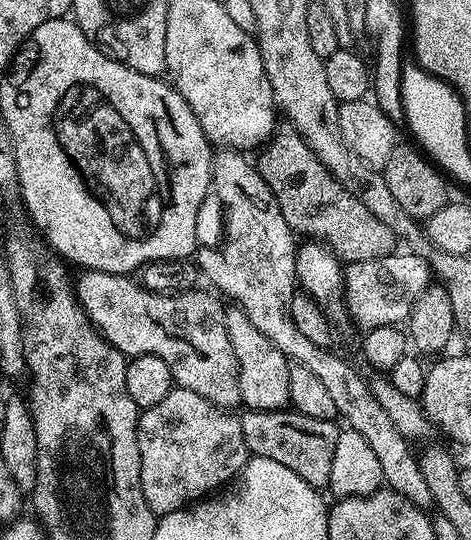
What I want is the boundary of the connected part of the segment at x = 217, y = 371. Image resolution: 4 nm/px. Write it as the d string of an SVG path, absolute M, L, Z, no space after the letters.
M85 270L80 274L81 280L79 276L75 284L77 300L89 316L89 321L97 327L98 332L111 346L115 346L127 358L134 356L163 358L163 362L167 362L171 370L176 387L195 390L195 394L207 398L207 402L211 402L217 408L233 410L241 404L237 359L231 346L231 338L227 338L225 325L226 305L216 295L213 297L205 292L185 292L186 290L178 291L176 294L148 292L136 279L125 274L92 270Z

